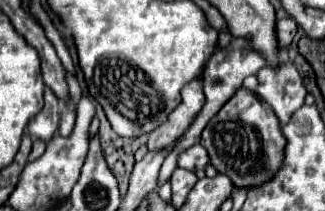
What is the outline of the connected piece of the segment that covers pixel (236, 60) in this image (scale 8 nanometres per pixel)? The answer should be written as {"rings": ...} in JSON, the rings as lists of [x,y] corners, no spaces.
{"rings":[[[233,39],[233,41],[229,43],[227,49],[219,49],[219,51],[213,53],[213,57],[209,59],[209,63],[207,63],[207,67],[205,67],[205,81],[203,81],[203,89],[205,89],[205,105],[203,105],[203,109],[199,111],[199,115],[195,117],[195,121],[191,123],[191,127],[185,131],[185,135],[183,135],[183,139],[177,143],[177,147],[165,157],[163,167],[161,167],[161,173],[159,173],[159,187],[161,187],[161,185],[171,177],[171,173],[175,171],[175,167],[177,167],[177,159],[179,159],[179,153],[185,151],[185,149],[189,149],[189,147],[193,147],[195,143],[199,143],[199,139],[201,139],[201,131],[205,129],[207,121],[213,119],[213,115],[219,113],[219,109],[223,107],[223,103],[225,103],[229,97],[235,95],[235,91],[241,87],[243,79],[245,79],[247,75],[251,75],[251,73],[257,73],[263,65],[265,65],[265,61],[261,61],[259,55],[257,55],[255,51],[251,51],[247,39]]]}

